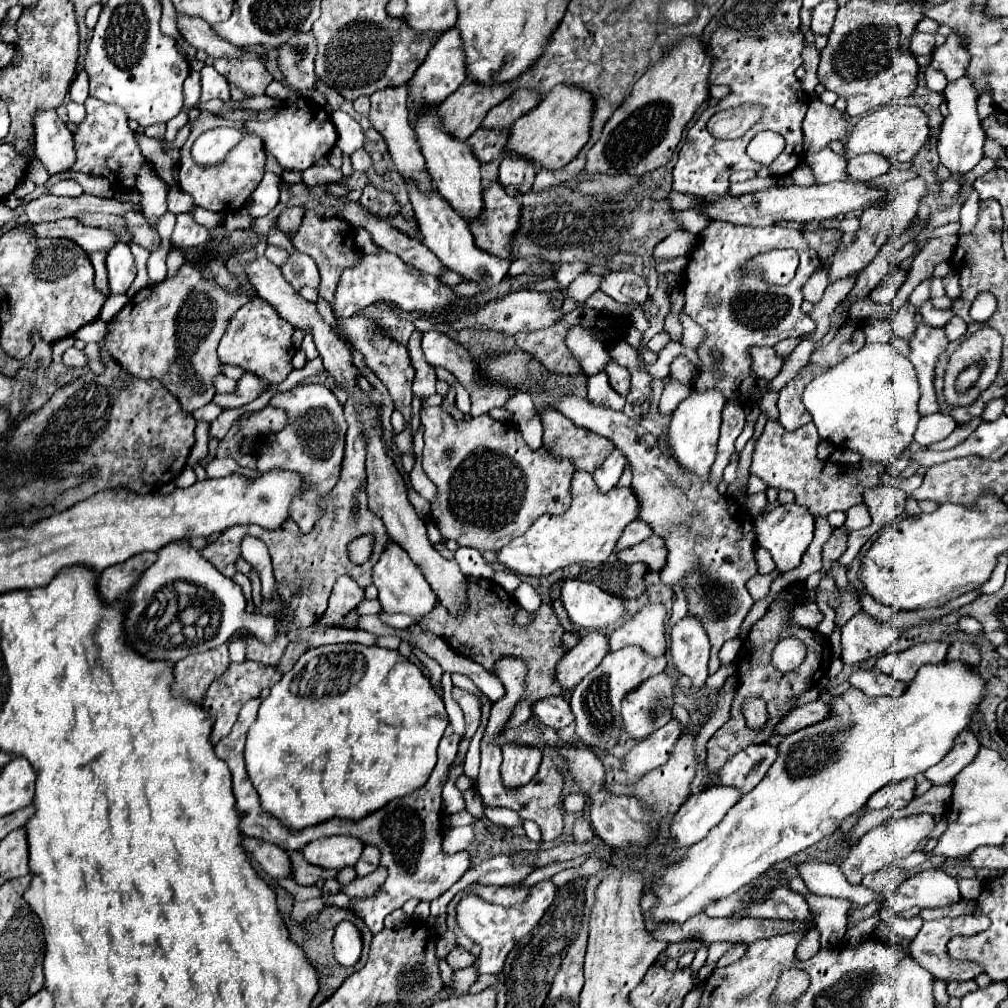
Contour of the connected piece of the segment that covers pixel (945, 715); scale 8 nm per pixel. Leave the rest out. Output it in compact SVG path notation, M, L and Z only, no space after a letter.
M945 661L941 665L923 665L901 697L869 699L861 691L849 689L843 697L831 699L829 719L787 735L779 745L777 761L753 791L741 797L735 787L709 787L691 795L681 805L669 827L669 843L671 847L691 847L679 861L671 863L659 879L653 879L649 891L657 901L649 911L651 919L655 923L685 923L689 917L703 913L711 903L737 893L741 887L761 877L771 865L781 863L831 835L845 817L859 811L867 799L887 783L925 773L949 753L953 739L971 723L971 715L983 695L985 681L977 671L961 665L961 661Z

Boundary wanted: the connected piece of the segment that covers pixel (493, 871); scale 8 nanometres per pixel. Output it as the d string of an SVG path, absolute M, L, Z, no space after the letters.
M497 855L493 859L487 859L479 867L469 868L443 897L431 901L430 915L438 917L446 913L447 903L475 881L485 885L515 885L521 883L529 873L533 873L533 869L529 869L529 865L521 865L521 861L515 861L511 855Z

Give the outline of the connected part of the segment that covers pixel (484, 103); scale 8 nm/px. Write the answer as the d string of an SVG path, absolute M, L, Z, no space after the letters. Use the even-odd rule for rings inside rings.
M473 81L463 83L437 107L443 131L459 141L465 141L481 125L487 111L499 105L507 95L511 95L511 91L511 83L497 87L485 87Z

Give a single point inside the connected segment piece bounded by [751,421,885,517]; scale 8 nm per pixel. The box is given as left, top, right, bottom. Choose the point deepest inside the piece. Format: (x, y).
(787, 460)

